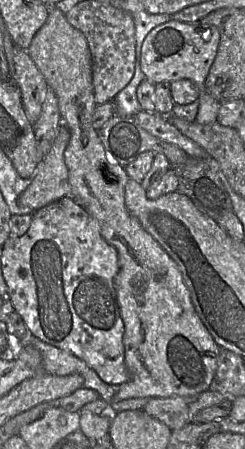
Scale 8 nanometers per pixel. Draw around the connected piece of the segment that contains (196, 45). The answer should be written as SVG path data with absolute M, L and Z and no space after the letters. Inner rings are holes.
M169 21L149 32L141 49L141 69L146 79L158 84L183 79L193 81L199 89L199 111L195 122L201 125L217 122L220 103L205 90L206 78L216 58L220 33L215 26L198 23Z

